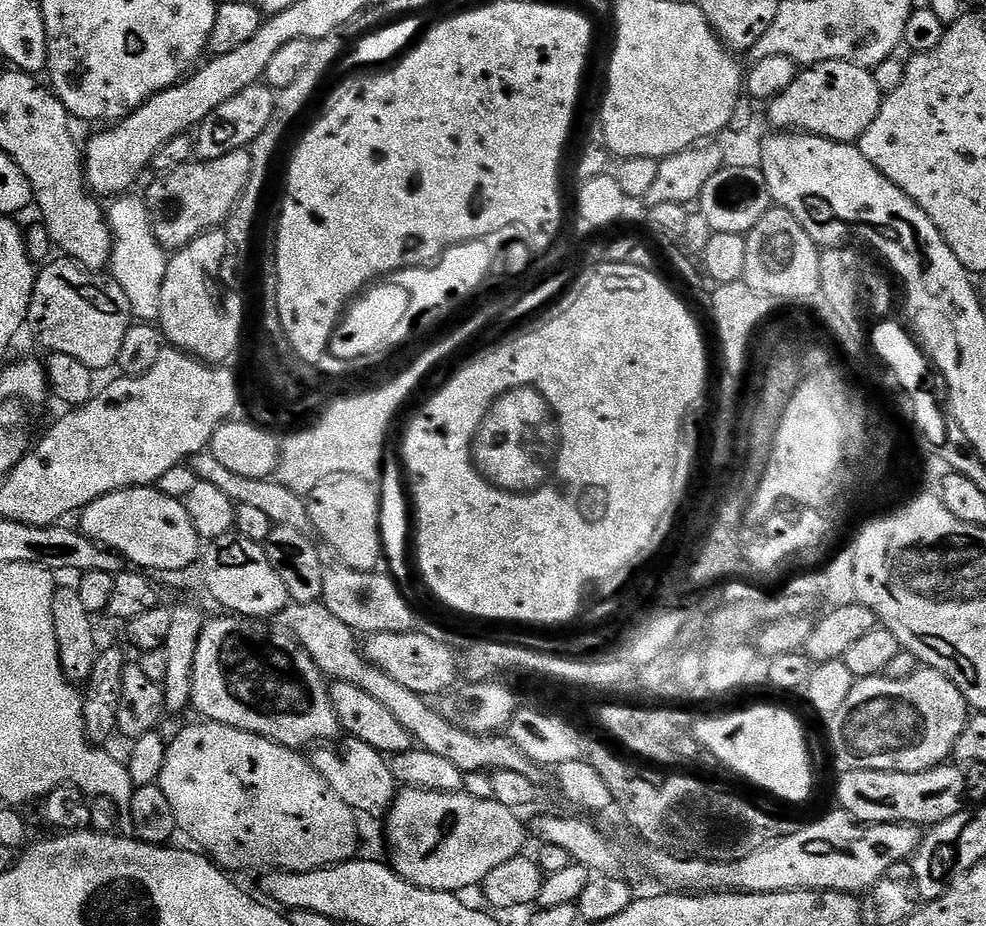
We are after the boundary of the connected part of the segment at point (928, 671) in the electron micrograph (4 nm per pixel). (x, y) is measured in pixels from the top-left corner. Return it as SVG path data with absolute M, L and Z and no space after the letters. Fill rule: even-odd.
M927 666L910 674L910 678L892 680L886 675L857 679L845 704L833 716L827 717L828 744L844 770L861 768L879 772L925 772L939 768L952 756L958 734L966 726L970 709L962 690L938 670Z

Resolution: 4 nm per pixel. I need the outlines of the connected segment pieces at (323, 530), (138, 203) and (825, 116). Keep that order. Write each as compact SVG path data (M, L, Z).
M331 476L308 493L306 503L314 532L316 528L315 535L340 555L337 556L339 563L363 572L381 567L381 493L373 481L353 476Z
M124 194L111 201L112 209L106 212L106 219L112 228L112 279L126 290L130 298L132 315L140 322L156 322L160 319L162 306L162 282L166 282L169 253L158 242L148 217L148 205L133 194Z
M827 60L805 67L781 96L771 100L766 108L767 123L776 130L795 130L810 136L856 142L866 126L874 122L881 99L869 69L841 60Z

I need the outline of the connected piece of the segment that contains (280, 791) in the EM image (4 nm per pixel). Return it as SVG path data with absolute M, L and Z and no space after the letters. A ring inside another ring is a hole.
M199 722L184 728L173 740L167 741L166 762L162 762L162 774L159 778L162 794L170 802L170 810L174 810L177 829L185 832L193 840L195 847L201 853L207 854L221 869L229 873L244 872L247 868L264 868L260 870L279 870L281 872L313 872L319 868L328 868L331 864L344 864L357 855L356 847L360 844L360 836L356 833L357 813L352 811L334 790L330 790L328 783L321 778L318 770L312 767L307 759L304 760L299 751L284 748L273 740L267 740L265 736L243 732L237 728L231 728L225 724L214 724L211 722Z

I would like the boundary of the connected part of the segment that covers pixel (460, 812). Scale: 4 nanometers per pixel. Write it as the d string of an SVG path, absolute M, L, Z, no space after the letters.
M404 788L386 813L391 867L406 882L419 888L463 893L463 888L472 888L475 884L477 887L488 877L490 870L525 851L526 824L516 816L519 815L513 809L502 806L497 800L474 798L465 791L427 792L421 788Z

